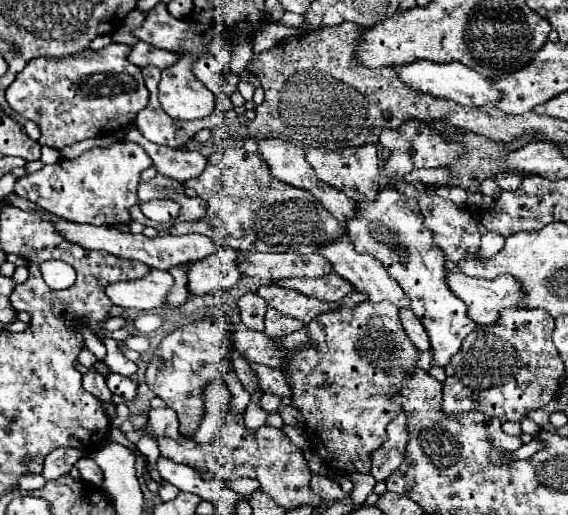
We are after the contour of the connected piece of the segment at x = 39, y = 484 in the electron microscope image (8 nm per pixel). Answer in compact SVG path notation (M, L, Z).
M29 474L29 476L23 476L19 480L19 488L23 488L23 490L37 490L37 488L43 488L45 482L47 480L41 474Z

